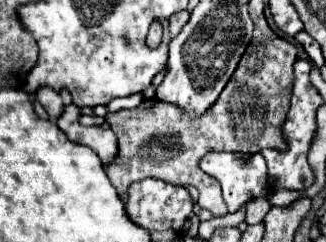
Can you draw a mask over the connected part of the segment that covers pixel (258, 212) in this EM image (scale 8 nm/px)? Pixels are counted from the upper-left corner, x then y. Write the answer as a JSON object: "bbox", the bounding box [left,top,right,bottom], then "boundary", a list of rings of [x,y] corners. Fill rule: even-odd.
{"bbox":[247,197,271,225],"boundary":[[[260,197],[252,200],[249,207],[247,207],[247,225],[257,225],[263,223],[263,217],[267,215],[267,211],[271,209],[271,203],[266,197]]]}

